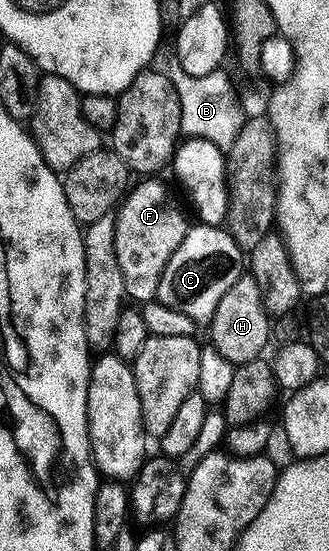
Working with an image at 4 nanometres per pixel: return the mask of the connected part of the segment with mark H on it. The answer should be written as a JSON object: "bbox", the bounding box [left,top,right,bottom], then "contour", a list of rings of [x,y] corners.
{"bbox":[208,273,271,365],"contour":[[[242,273],[239,281],[235,281],[227,293],[223,293],[223,301],[219,301],[208,327],[209,335],[213,338],[210,339],[212,347],[234,365],[250,363],[266,354],[264,351],[269,339],[271,343],[271,316],[265,309],[265,298],[261,296],[255,276]]]}

